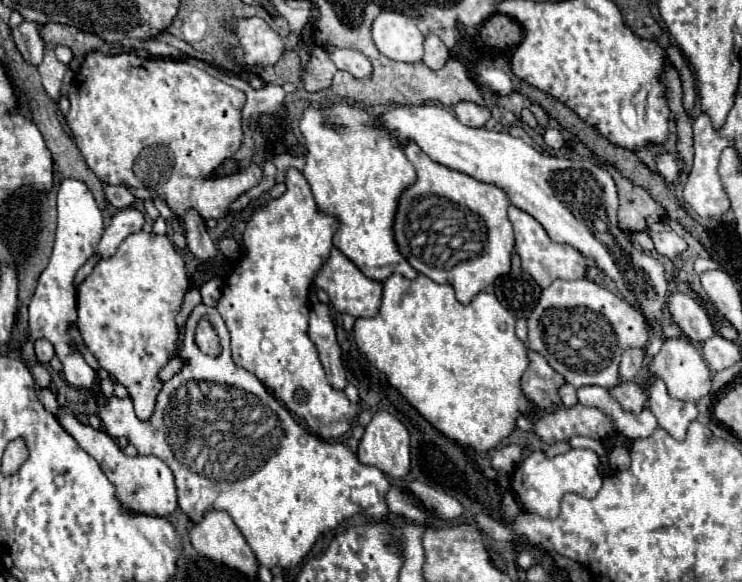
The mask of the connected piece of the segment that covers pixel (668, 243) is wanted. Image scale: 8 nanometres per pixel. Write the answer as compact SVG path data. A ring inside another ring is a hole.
M657 232L657 234L651 234L651 240L655 244L655 250L669 260L677 258L687 250L687 242L675 232Z

